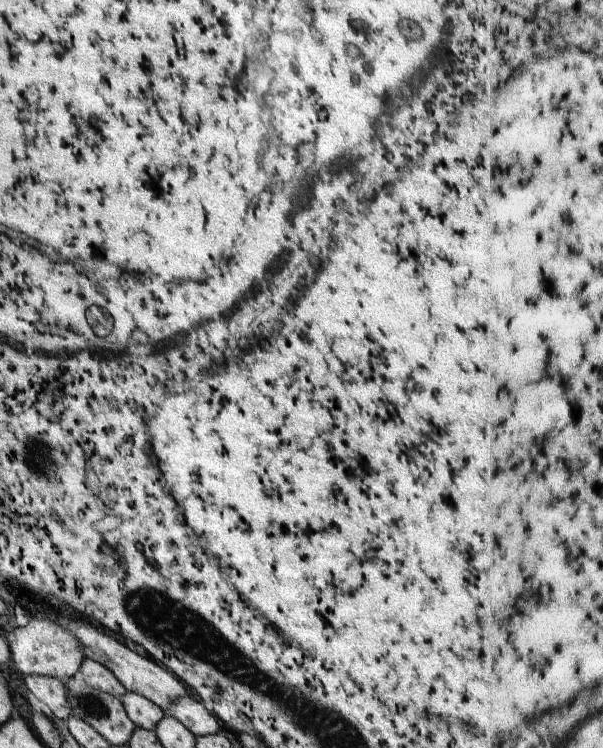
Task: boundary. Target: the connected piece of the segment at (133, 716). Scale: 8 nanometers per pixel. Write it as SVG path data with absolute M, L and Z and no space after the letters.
M126 691L121 698L126 714L136 727L154 731L156 725L165 717L164 711L145 696Z

